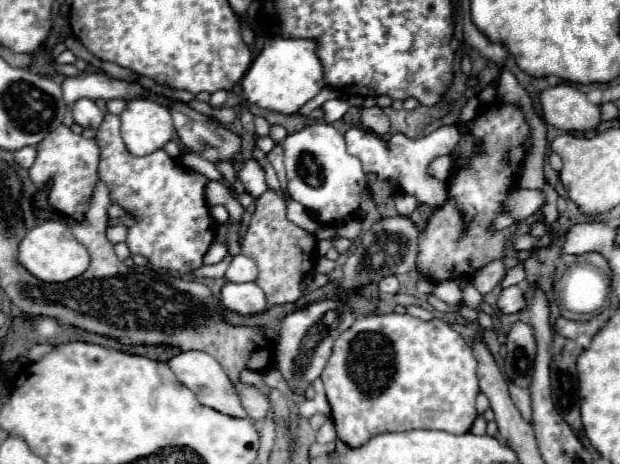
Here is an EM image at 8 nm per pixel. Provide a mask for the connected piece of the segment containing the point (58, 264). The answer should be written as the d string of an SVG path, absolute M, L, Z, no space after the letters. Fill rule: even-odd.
M52 219L42 221L36 227L26 231L24 239L18 245L18 259L34 277L38 277L40 281L46 281L46 283L70 281L74 277L82 275L90 265L90 255L88 255L86 247L74 239L70 227L62 221L52 221Z

